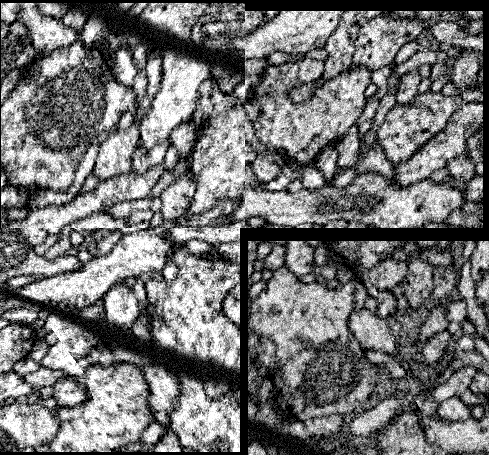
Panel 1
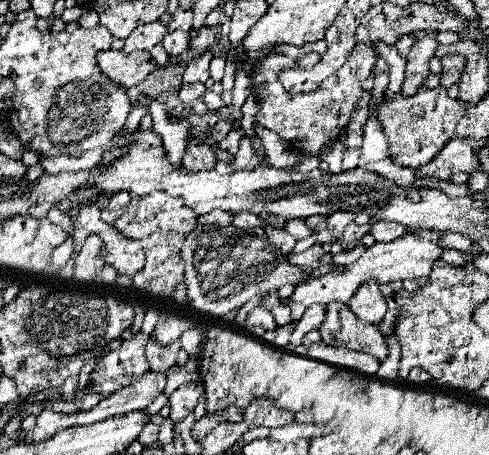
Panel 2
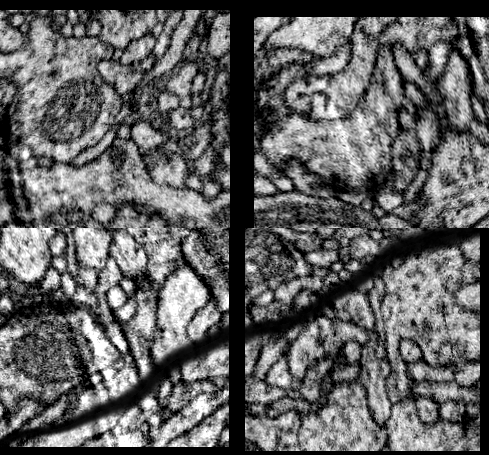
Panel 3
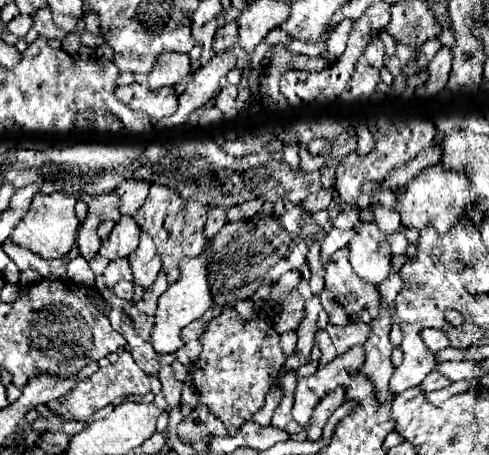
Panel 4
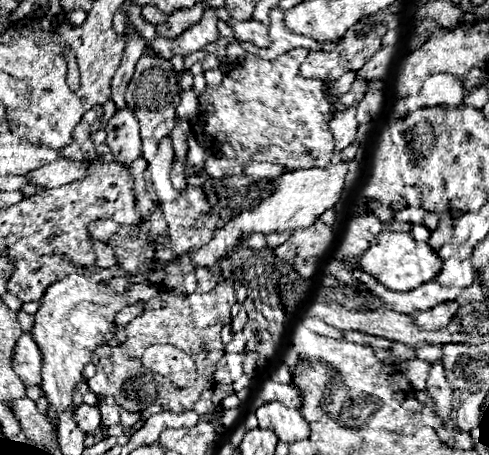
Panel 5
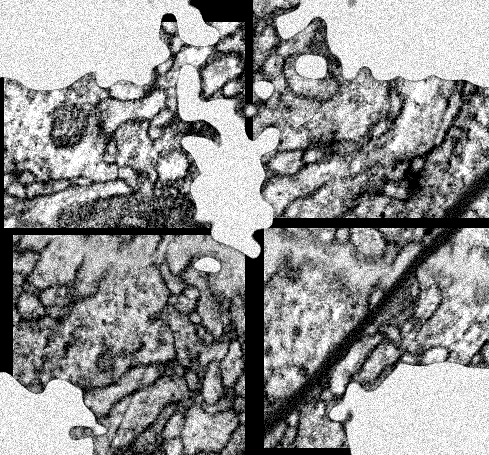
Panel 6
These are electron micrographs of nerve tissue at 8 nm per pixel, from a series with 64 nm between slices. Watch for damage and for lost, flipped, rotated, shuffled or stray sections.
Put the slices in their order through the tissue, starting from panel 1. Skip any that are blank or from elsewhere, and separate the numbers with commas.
1, 2, 3, 4, 5, 6

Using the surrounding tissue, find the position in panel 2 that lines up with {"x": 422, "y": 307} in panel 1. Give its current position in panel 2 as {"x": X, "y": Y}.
{"x": 178, "y": 65}

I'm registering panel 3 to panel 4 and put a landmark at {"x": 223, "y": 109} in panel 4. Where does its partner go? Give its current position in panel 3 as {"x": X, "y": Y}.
{"x": 181, "y": 83}

